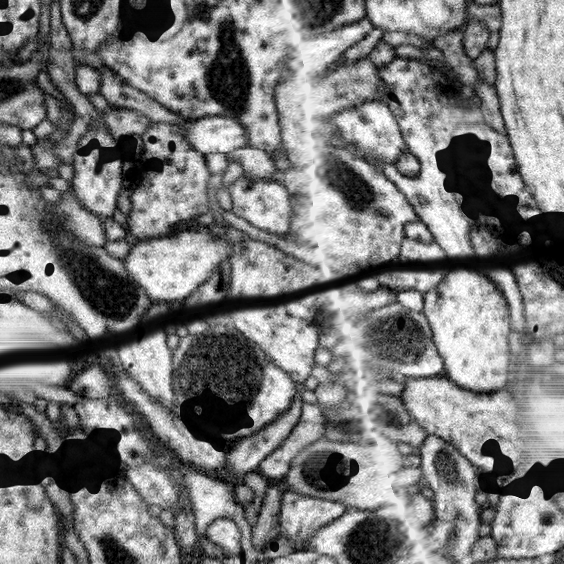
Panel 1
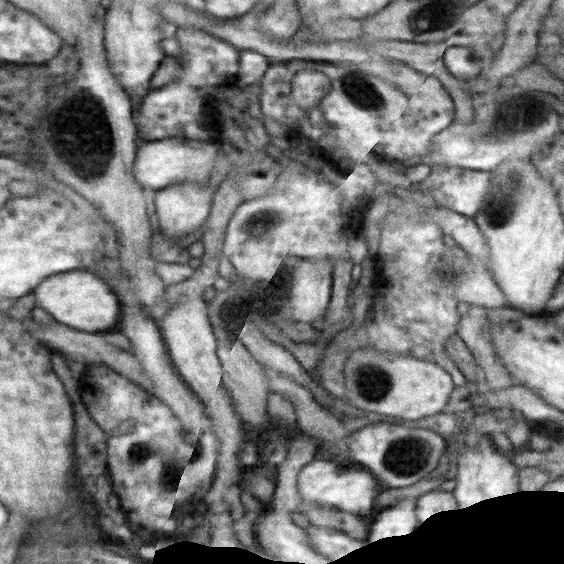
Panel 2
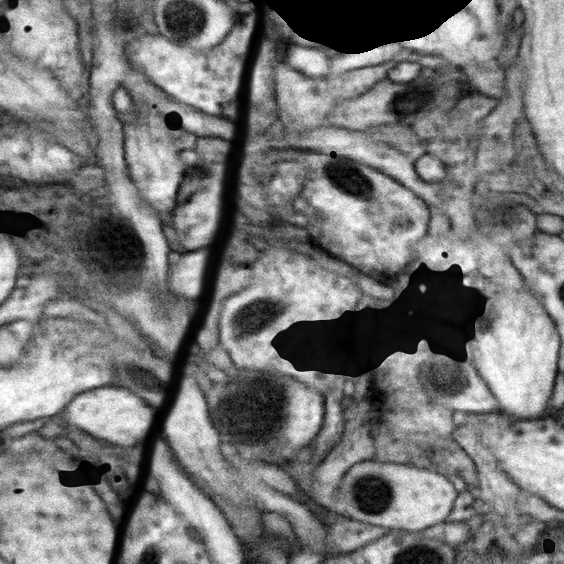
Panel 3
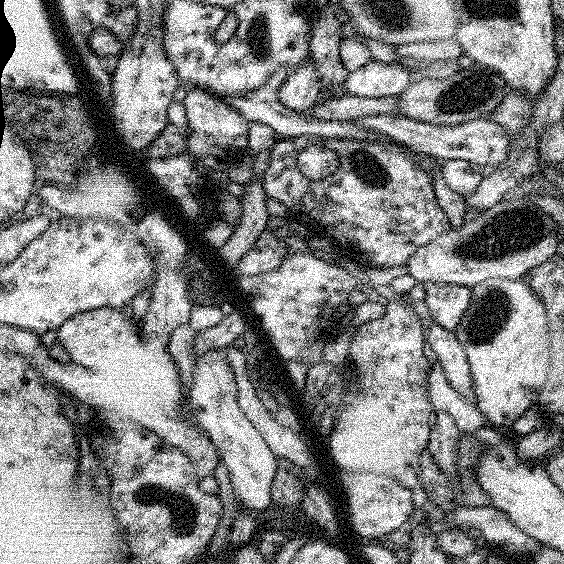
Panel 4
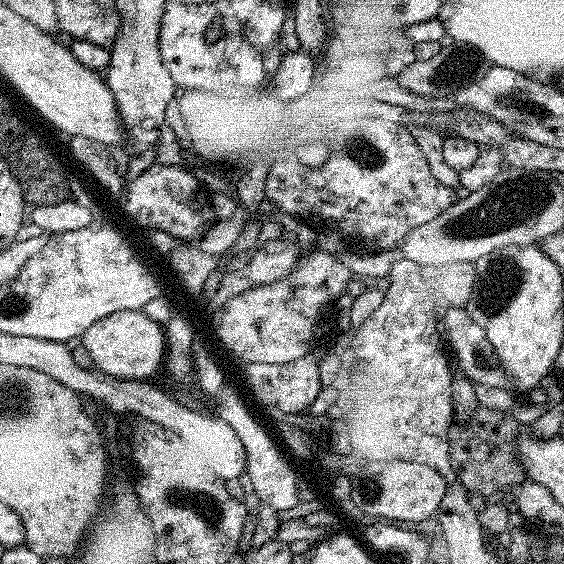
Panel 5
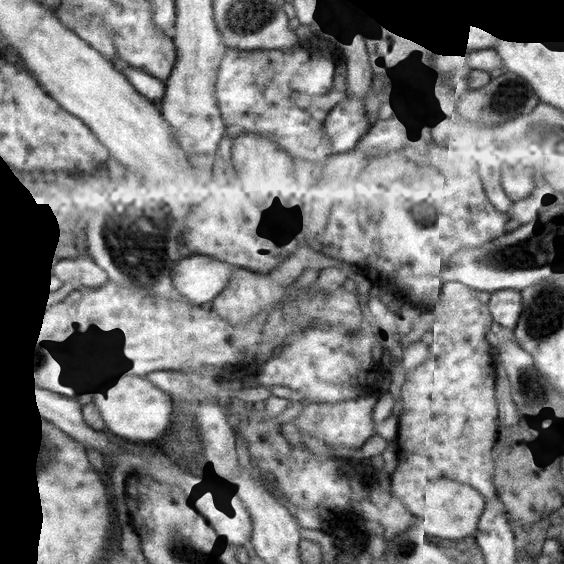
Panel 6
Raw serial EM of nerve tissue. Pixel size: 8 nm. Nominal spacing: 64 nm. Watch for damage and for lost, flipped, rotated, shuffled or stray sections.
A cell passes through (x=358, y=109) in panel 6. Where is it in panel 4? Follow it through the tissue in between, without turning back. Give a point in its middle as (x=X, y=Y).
(x=300, y=90)

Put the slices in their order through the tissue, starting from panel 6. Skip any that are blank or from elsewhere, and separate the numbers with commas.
6, 5, 4, 2, 3, 1

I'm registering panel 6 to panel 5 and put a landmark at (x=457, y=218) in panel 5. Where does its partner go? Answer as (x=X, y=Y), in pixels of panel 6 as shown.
(x=509, y=247)

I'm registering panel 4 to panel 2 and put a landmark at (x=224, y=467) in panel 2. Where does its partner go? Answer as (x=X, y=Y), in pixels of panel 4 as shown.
(x=217, y=544)

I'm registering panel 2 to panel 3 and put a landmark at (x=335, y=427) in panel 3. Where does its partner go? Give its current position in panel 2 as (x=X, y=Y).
(x=341, y=311)

